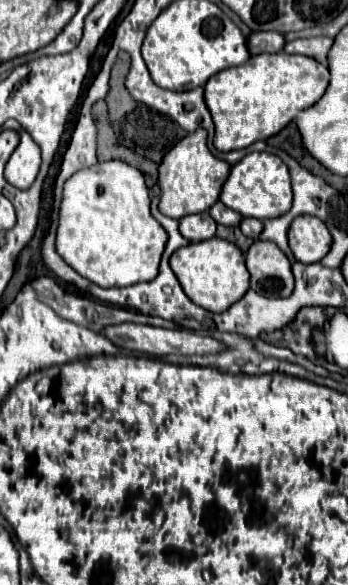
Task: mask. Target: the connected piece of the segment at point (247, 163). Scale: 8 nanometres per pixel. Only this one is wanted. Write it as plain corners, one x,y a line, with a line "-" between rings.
248,153
244,159
240,159
236,165
230,167
230,175
222,185
220,201
228,209
240,213
242,217
258,217
260,221
280,217
292,207
292,187
288,167
276,155

